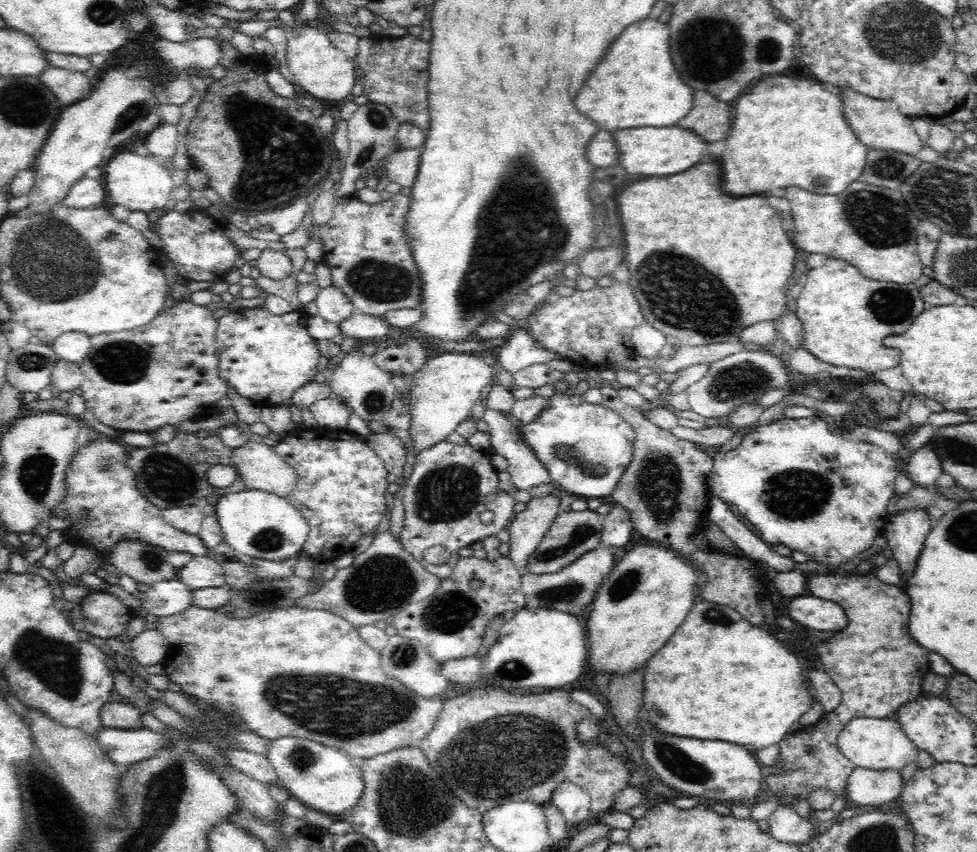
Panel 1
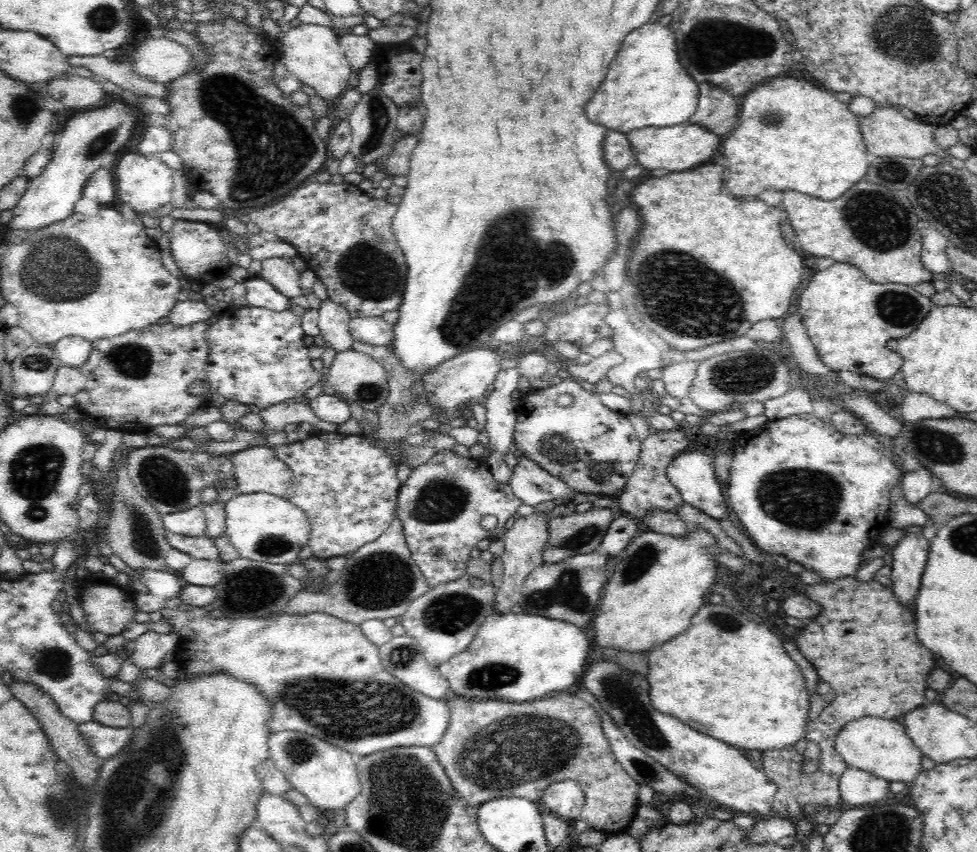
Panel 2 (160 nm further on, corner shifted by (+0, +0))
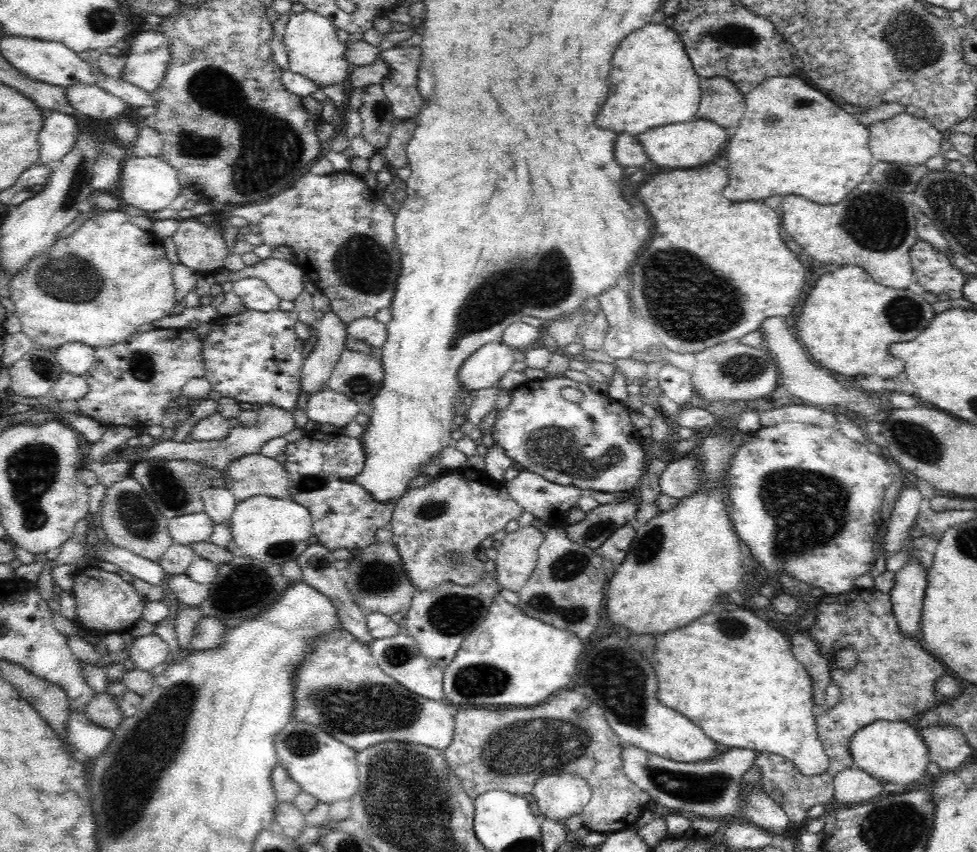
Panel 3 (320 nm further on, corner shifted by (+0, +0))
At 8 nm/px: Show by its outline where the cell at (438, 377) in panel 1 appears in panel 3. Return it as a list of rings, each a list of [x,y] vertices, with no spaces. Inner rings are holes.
[[[504,341],[481,346],[470,357],[463,363],[459,373],[461,390],[465,394],[473,394],[477,390],[500,383],[519,359],[519,355]]]

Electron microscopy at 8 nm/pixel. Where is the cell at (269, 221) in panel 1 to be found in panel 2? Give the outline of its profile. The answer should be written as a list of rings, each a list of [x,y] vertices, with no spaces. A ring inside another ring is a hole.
[[[312,178],[274,203],[252,210],[247,215],[260,231],[274,233],[278,239],[295,246],[297,255],[306,262],[308,270],[324,283],[330,301],[342,305],[351,318],[358,318],[382,317],[384,312],[398,310],[402,304],[408,266],[392,228],[396,211],[397,205],[388,203],[385,198],[371,198],[356,185],[342,179],[332,183],[332,180],[319,182]]]

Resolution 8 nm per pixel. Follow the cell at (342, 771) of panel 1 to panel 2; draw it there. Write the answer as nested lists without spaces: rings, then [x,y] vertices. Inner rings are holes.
[[[294,730],[271,734],[268,747],[269,759],[286,776],[291,788],[304,794],[308,802],[320,810],[345,809],[348,803],[360,794],[357,758],[351,752],[333,746],[312,734]]]

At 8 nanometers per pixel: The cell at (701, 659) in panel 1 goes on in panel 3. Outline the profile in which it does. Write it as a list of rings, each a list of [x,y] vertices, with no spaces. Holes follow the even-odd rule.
[[[719,607],[696,618],[688,626],[666,632],[658,640],[652,666],[660,682],[660,702],[678,710],[680,714],[686,712],[690,720],[698,720],[700,726],[704,726],[708,736],[730,744],[723,748],[748,748],[780,754],[792,761],[804,776],[816,776],[828,770],[829,758],[819,740],[816,717],[812,712],[815,703],[809,672],[796,659],[791,639],[752,611]]]

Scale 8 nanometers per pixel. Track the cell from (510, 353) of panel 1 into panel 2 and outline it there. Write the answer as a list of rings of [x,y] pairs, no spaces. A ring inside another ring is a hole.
[[[519,368],[501,370],[493,384],[495,389],[487,394],[487,403],[485,404],[485,415],[487,418],[485,430],[489,438],[489,443],[486,446],[491,450],[485,461],[487,462],[493,477],[499,483],[504,484],[509,484],[510,477],[513,473],[513,470],[506,465],[504,456],[514,448],[513,434],[517,421],[517,405],[516,402],[514,402],[514,399],[512,399],[512,394],[514,391],[518,390],[517,384],[520,377]]]

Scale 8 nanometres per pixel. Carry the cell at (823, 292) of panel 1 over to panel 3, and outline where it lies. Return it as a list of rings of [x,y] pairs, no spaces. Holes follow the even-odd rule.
[[[838,266],[840,270],[824,274],[812,292],[808,294],[802,314],[798,318],[798,336],[800,342],[806,346],[810,356],[820,362],[824,368],[836,370],[848,376],[884,376],[885,379],[894,378],[904,372],[904,362],[900,358],[890,356],[890,344],[894,342],[908,342],[916,338],[928,324],[934,320],[936,313],[933,304],[924,300],[922,294],[914,294],[909,289],[894,289],[870,280],[860,266]]]

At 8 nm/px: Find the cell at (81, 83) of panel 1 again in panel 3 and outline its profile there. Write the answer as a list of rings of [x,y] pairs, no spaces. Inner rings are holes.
[[[93,84],[68,86],[66,97],[78,114],[104,120],[120,116],[130,106],[122,98]]]

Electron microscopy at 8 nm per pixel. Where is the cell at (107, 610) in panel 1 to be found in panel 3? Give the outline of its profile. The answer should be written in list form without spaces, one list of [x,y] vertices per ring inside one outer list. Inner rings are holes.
[[[98,566],[78,571],[74,577],[73,588],[76,599],[78,626],[91,634],[127,634],[137,624],[143,622],[143,608],[146,599],[141,596],[132,583],[122,579],[119,573],[109,573]]]

